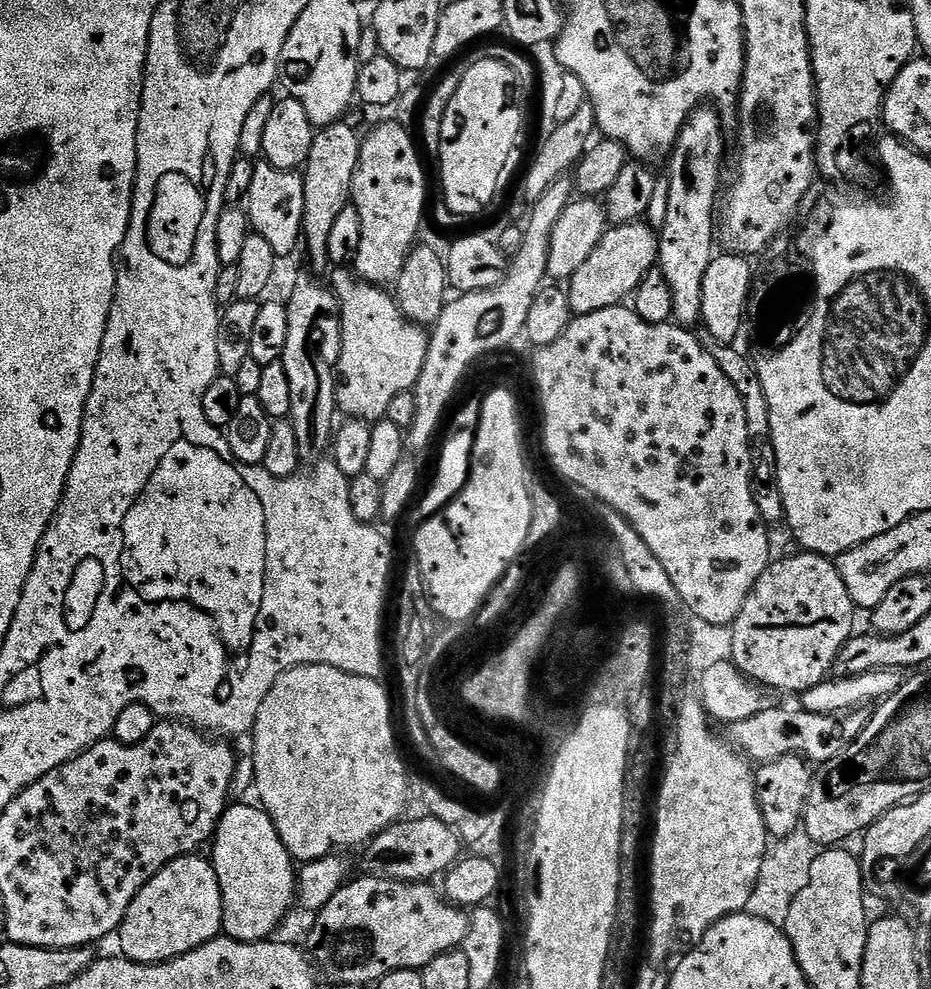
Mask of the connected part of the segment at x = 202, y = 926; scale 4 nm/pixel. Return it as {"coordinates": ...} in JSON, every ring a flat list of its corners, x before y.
{"coordinates":[[193,854,172,860,136,895,134,902,130,902,118,929,123,959,136,964,164,964,221,935,224,927,222,890,211,859,202,857]]}

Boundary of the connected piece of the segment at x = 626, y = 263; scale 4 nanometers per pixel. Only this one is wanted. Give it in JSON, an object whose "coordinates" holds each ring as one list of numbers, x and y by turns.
{"coordinates":[[633,222,609,227,602,242,594,246,590,258,578,266,568,281,567,290,573,315,585,316,621,305,627,295,633,295,648,272,655,269,660,254,659,235,647,222]]}

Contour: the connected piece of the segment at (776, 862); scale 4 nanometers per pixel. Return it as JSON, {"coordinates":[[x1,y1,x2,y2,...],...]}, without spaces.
{"coordinates":[[802,830,779,837,764,855,762,870,758,870,758,882,754,886,747,911,771,924,782,926,786,918,790,918,790,906,794,906,794,898,798,898,806,882,810,882,810,866,814,866,817,854,818,845,812,841,810,834]]}

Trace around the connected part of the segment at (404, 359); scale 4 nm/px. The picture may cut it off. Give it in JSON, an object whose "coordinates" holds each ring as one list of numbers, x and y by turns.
{"coordinates":[[344,270,336,276,334,291,340,301,340,325,342,326,342,350,336,385,336,407,345,417,353,420,379,422,388,414,388,408,398,394,411,392,428,361,430,336,421,325,404,316,396,297,383,287,369,284,355,275,347,276]]}

